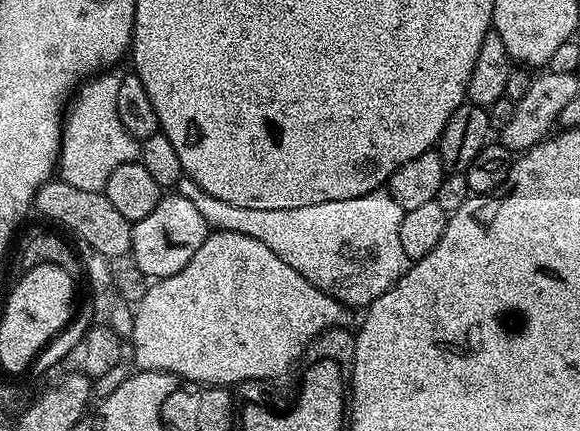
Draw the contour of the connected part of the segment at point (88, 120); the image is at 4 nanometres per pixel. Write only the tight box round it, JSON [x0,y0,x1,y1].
[59,71,140,193]

